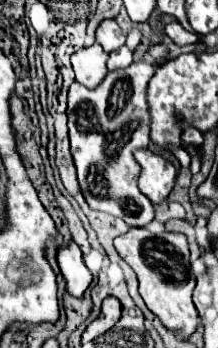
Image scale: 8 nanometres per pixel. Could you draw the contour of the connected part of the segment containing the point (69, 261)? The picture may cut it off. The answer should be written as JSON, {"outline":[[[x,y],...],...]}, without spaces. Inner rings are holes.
{"outline":[[[71,242],[69,246],[59,248],[57,262],[59,262],[61,274],[65,276],[67,292],[71,296],[75,296],[75,298],[83,298],[83,294],[89,288],[93,276],[91,276],[91,272],[87,270],[87,266],[83,262],[83,256],[81,256],[79,246],[75,242]]]}

